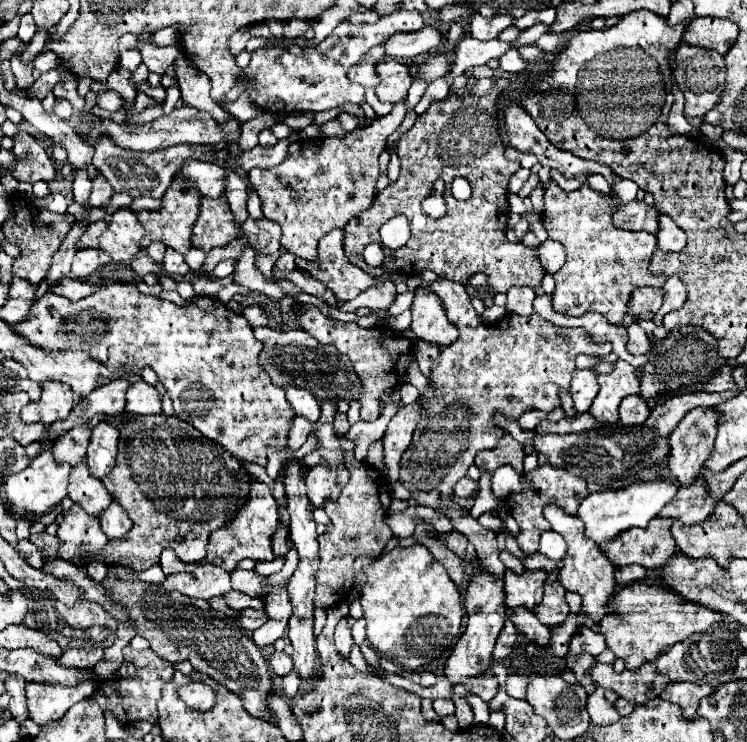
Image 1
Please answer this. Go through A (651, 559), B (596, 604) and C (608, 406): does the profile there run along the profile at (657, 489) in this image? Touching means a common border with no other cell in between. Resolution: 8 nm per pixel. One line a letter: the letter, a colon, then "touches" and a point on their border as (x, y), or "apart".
A: touches (628, 529)
B: touches (585, 533)
C: apart

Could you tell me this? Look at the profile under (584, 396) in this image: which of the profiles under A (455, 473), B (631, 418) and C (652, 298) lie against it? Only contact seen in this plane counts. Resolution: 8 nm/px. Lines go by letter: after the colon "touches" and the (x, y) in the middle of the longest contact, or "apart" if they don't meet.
A: touches (570, 380)
B: apart
C: apart

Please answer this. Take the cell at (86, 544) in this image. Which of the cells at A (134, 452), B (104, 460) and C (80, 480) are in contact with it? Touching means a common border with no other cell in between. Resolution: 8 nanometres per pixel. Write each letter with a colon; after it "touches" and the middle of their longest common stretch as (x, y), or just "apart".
A: touches (101, 548)
B: apart
C: touches (85, 510)

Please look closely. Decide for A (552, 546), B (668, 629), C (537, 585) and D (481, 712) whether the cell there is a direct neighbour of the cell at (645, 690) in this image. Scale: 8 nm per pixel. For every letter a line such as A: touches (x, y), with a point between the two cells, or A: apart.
A: apart
B: touches (640, 666)
C: apart
D: apart

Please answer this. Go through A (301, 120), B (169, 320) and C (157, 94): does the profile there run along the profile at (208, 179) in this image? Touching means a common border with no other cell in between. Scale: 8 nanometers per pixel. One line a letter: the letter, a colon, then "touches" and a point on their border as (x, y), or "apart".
A: apart
B: apart
C: apart

